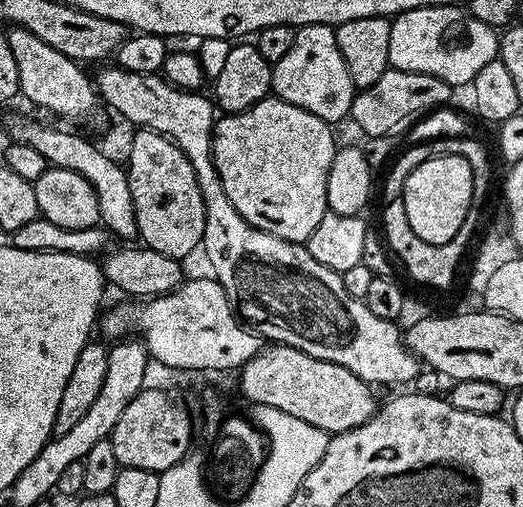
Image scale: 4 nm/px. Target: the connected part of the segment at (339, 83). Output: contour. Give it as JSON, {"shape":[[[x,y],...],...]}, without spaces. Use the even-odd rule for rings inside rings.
{"shape":[[[331,25],[299,26],[294,47],[290,47],[290,51],[272,67],[272,93],[275,96],[329,123],[337,123],[343,117],[345,120],[351,114],[357,92],[346,68],[346,59],[342,59],[342,51],[338,51],[336,31]]]}

